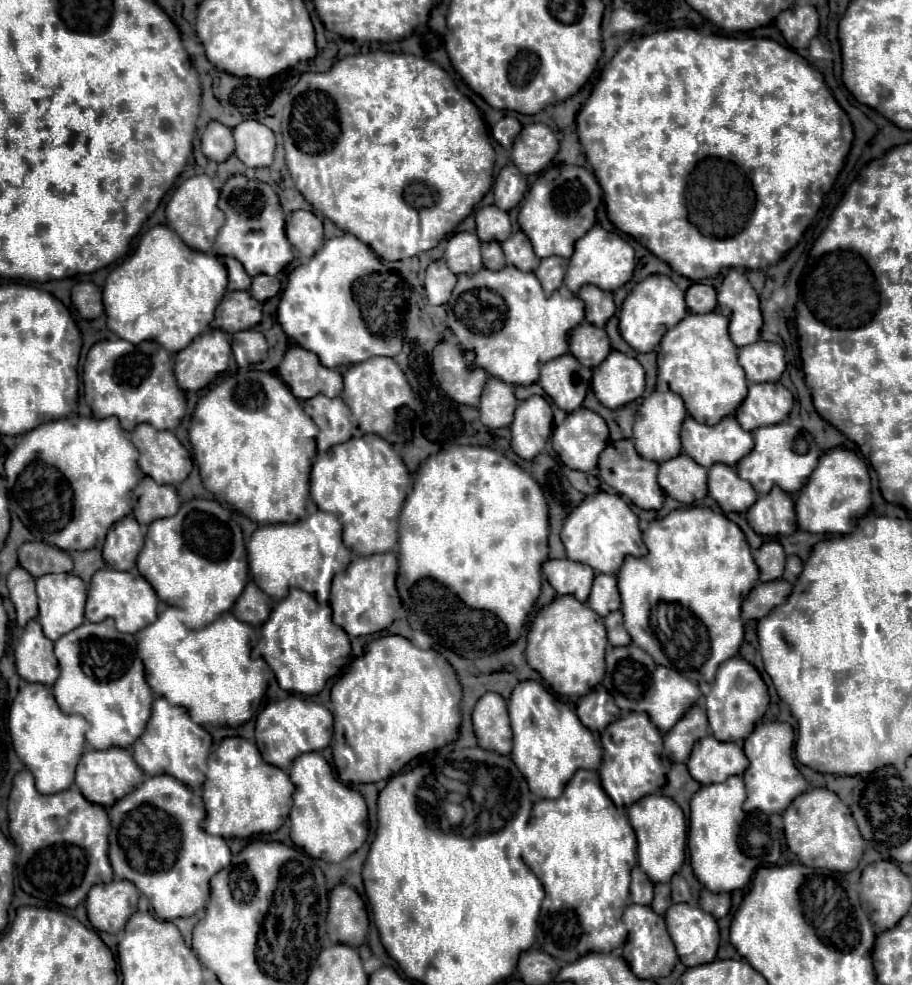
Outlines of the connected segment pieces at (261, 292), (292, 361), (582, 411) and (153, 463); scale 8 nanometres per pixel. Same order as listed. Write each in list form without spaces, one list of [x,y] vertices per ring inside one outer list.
[[[256,275],[252,279],[252,287],[250,287],[250,295],[254,299],[258,299],[260,303],[278,295],[280,291],[280,281],[276,277],[270,277],[270,275]]]
[[[292,345],[286,351],[278,367],[278,375],[298,399],[310,399],[318,393],[326,397],[340,395],[342,375],[336,369],[324,367],[312,351],[306,351],[298,345]]]
[[[580,407],[580,409],[568,413],[566,419],[564,419],[564,423],[554,429],[552,447],[554,447],[554,451],[560,455],[560,459],[562,459],[562,463],[564,463],[566,467],[588,473],[588,471],[594,471],[594,469],[596,469],[596,465],[598,465],[598,455],[600,455],[600,451],[606,447],[608,439],[609,429],[606,421],[604,421],[598,413],[594,413],[594,411],[586,409],[586,407]]]
[[[140,423],[140,427],[130,433],[130,439],[140,451],[138,465],[142,473],[156,483],[176,485],[190,475],[190,453],[172,431],[156,431],[148,423]]]

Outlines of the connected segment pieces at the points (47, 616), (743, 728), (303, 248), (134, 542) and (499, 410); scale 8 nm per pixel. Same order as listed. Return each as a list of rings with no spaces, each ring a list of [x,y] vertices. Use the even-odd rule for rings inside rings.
[[[62,573],[62,575],[44,575],[36,579],[36,593],[38,593],[38,605],[40,605],[40,615],[38,621],[44,629],[44,635],[48,639],[56,641],[64,633],[76,629],[80,623],[84,623],[84,603],[86,603],[86,583],[74,575],[74,573]]]
[[[738,655],[724,661],[718,667],[716,679],[712,683],[712,691],[706,697],[706,713],[708,713],[708,723],[712,729],[712,735],[720,741],[746,739],[752,733],[756,721],[762,719],[762,715],[766,713],[768,701],[770,701],[768,687],[762,681],[762,677],[754,665],[750,665],[748,661],[744,661]]]
[[[294,211],[286,221],[286,235],[302,257],[312,257],[324,243],[322,221],[312,211]]]
[[[128,515],[112,525],[112,529],[106,535],[104,541],[104,561],[108,567],[116,571],[130,571],[136,565],[136,557],[142,551],[144,535],[134,519],[134,515]]]
[[[490,377],[484,391],[482,391],[480,421],[488,429],[508,427],[512,423],[514,409],[516,409],[514,387],[496,379],[496,377]]]

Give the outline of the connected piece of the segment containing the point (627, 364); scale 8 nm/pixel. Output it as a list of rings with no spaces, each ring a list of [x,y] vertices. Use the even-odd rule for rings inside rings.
[[[612,351],[604,363],[594,369],[592,389],[598,401],[608,409],[620,409],[644,393],[644,369],[620,351]]]

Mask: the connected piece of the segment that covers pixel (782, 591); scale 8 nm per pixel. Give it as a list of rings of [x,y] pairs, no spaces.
[[[776,579],[772,583],[758,583],[750,595],[746,597],[746,601],[742,603],[742,615],[746,621],[750,619],[762,619],[764,615],[768,615],[774,607],[782,605],[788,595],[792,593],[792,585],[784,579]]]

